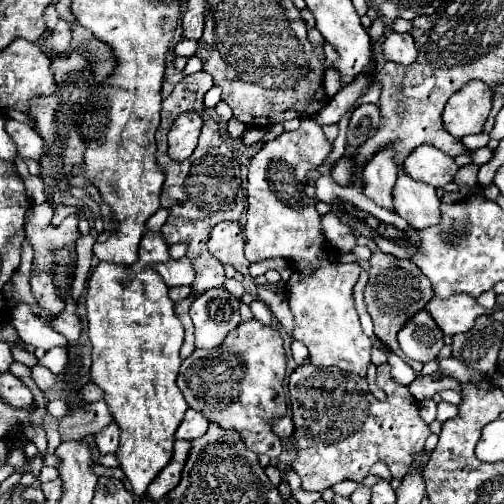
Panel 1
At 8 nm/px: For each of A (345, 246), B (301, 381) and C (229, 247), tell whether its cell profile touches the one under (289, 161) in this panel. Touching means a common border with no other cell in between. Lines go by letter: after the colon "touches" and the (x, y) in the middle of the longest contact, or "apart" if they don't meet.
A: touches (322, 231)
B: touches (339, 369)
C: touches (244, 246)

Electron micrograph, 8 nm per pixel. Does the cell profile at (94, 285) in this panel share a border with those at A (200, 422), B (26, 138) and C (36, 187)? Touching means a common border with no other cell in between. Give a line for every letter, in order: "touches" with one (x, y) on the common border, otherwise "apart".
A: touches (179, 424)
B: apart
C: apart

